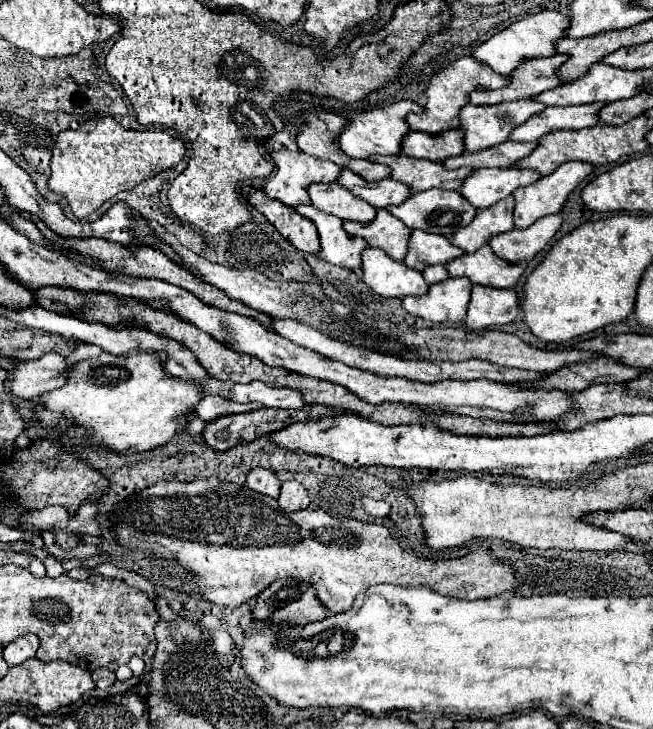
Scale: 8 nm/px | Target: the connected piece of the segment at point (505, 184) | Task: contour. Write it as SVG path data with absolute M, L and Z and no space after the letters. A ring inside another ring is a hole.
M480 168L474 170L460 186L460 194L474 206L486 208L510 196L516 188L532 184L540 178L536 170L518 168Z

